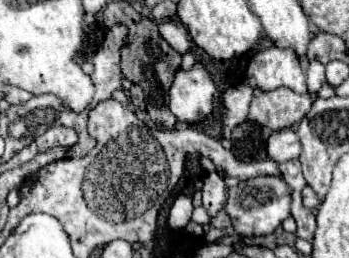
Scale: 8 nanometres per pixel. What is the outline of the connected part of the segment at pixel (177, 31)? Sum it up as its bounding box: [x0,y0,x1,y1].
[159,21,192,55]

